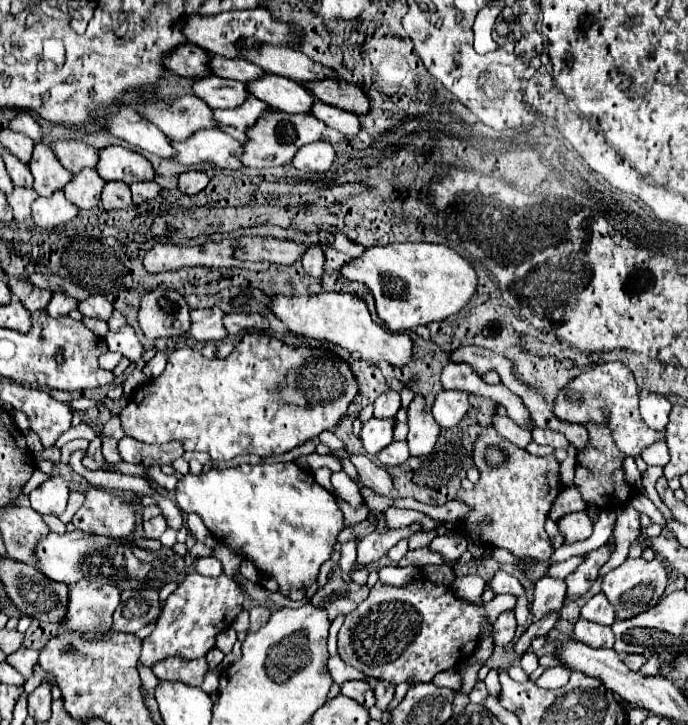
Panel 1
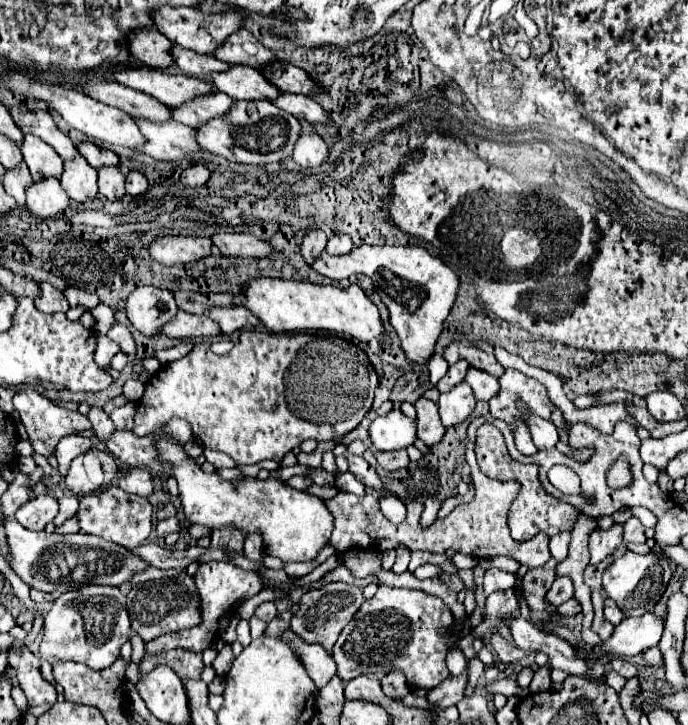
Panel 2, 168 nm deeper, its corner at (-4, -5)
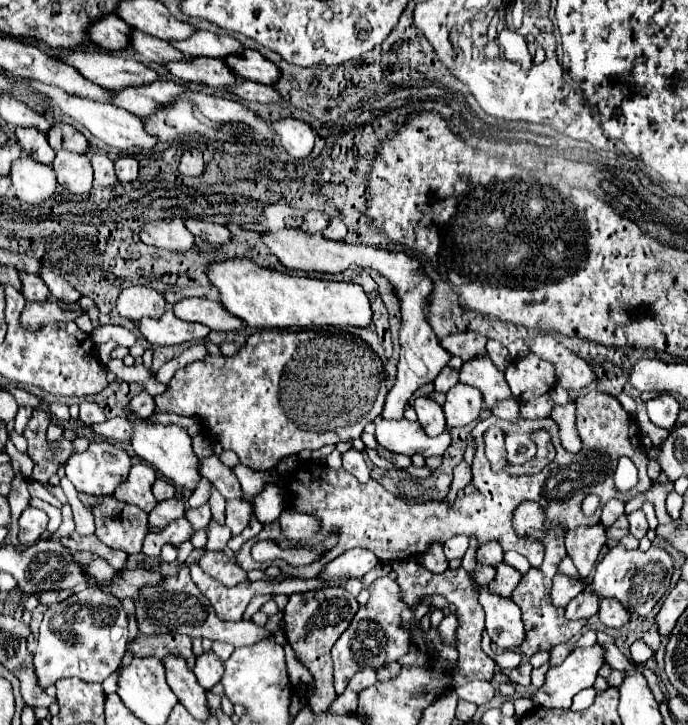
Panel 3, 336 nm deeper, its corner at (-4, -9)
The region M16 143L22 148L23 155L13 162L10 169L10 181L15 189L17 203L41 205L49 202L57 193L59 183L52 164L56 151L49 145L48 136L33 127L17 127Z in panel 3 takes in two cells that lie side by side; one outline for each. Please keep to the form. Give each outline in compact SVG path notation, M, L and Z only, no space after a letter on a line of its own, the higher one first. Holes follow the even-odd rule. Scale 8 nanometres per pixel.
M17 127L16 143L22 148L23 155L41 164L52 166L56 151L49 145L48 136L33 127Z
M26 155L13 162L10 181L17 203L30 205L49 202L59 187L52 166L41 164Z

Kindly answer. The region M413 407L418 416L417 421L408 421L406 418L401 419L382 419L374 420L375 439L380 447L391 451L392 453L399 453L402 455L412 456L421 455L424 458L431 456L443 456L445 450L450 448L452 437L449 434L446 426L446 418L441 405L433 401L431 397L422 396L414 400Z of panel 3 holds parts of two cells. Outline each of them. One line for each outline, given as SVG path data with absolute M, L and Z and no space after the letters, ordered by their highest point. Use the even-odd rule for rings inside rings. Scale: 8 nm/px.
M417 397L414 400L413 407L418 416L419 424L421 424L427 436L436 437L448 430L443 408L431 397Z
M378 418L374 420L374 423L376 425L374 436L377 443L392 453L407 456L417 454L424 458L443 456L444 451L450 448L452 441L450 429L436 437L427 436L419 420Z

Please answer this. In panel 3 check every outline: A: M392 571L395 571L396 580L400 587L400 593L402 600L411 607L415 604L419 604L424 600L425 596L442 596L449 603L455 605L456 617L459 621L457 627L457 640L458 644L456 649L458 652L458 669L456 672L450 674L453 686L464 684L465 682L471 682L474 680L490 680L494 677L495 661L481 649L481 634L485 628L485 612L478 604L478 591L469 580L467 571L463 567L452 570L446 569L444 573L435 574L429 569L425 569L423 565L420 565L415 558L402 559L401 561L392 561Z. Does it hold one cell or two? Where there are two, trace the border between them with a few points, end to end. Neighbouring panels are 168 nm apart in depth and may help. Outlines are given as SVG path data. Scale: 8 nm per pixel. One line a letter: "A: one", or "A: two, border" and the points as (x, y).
A: one

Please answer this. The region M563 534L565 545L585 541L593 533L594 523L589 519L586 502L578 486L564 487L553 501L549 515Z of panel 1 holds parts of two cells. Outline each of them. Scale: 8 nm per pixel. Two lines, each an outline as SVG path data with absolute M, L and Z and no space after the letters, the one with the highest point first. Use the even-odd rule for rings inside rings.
M578 486L564 487L563 492L553 501L550 517L553 521L560 519L571 512L586 511L586 502L581 496Z
M587 511L571 512L556 520L558 532L563 534L565 545L585 541L593 533L594 523Z

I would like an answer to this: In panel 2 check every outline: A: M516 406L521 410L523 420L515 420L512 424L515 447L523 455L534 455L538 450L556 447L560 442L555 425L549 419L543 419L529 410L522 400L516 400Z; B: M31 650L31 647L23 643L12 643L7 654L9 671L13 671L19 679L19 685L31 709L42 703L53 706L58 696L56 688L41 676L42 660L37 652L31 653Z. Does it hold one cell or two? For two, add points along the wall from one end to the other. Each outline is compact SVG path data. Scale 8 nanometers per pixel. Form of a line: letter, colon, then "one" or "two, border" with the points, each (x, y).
A: two, border (523, 420), (532, 442), (538, 449)
B: one

